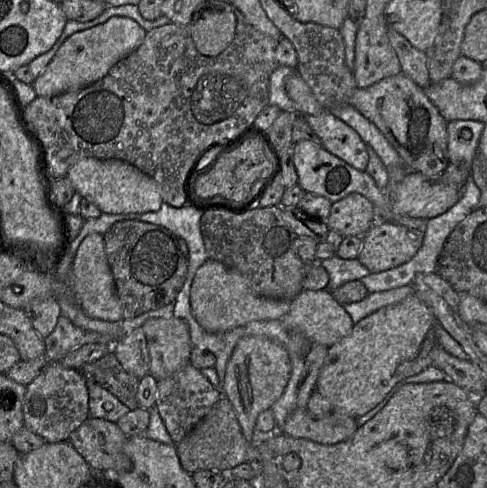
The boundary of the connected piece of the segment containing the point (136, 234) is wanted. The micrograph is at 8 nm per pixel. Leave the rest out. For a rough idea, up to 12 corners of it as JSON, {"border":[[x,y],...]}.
{"border":[[124,220],[103,239],[123,319],[174,303],[188,249]]}

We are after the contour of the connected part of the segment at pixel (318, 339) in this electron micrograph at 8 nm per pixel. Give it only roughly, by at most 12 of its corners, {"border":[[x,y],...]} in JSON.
{"border":[[326,289],[302,290],[280,320],[328,348],[354,326]]}

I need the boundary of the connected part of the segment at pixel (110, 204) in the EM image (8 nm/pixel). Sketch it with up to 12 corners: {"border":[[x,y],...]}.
{"border":[[116,158],[65,175],[102,213],[156,212],[158,183]]}

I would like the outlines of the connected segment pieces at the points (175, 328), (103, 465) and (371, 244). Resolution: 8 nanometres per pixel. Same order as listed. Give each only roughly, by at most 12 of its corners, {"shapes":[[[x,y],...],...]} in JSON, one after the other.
{"shapes":[[[183,319],[142,325],[158,382],[189,363],[193,348]],[[88,418],[68,442],[93,472],[130,471],[127,435]],[[377,220],[357,259],[378,273],[409,261],[422,231]]]}

